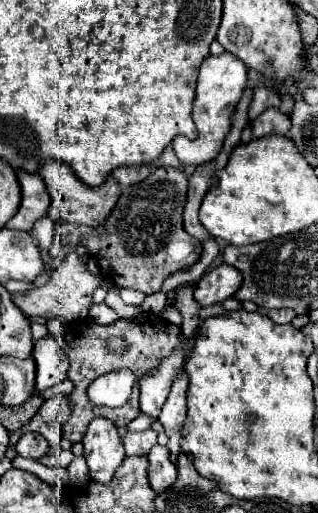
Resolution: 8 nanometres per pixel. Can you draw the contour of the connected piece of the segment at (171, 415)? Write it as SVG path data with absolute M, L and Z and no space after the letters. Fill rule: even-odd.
M180 367L180 375L176 375L176 379L172 381L170 395L164 403L160 419L158 419L164 425L164 431L170 439L168 449L170 449L170 457L174 463L180 453L180 439L182 439L180 429L186 419L186 391L188 391L188 375L184 375L184 367Z

